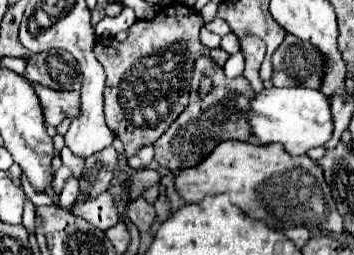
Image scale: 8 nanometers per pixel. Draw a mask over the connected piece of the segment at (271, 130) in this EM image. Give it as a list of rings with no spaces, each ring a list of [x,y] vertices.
[[[271,88],[257,94],[253,100],[253,108],[249,112],[249,124],[253,136],[263,142],[279,142],[291,156],[307,154],[307,150],[315,146],[325,146],[331,138],[333,122],[331,122],[331,98],[319,90],[311,88]]]

